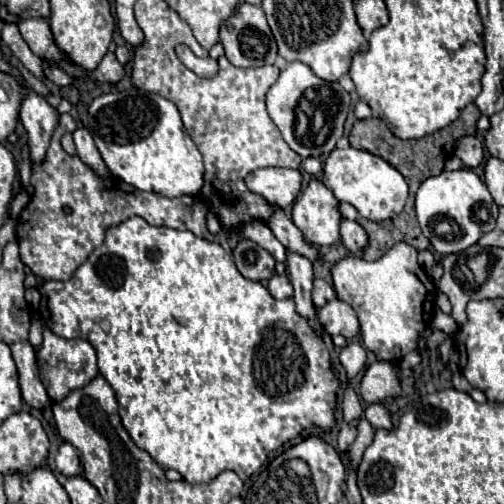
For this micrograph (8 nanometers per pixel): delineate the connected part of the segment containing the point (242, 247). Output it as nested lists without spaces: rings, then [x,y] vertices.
[[[242,238],[238,246],[234,248],[234,262],[236,262],[238,272],[244,278],[256,280],[256,282],[264,282],[272,278],[274,264],[276,264],[270,252],[266,252],[264,248],[260,248],[248,238]]]

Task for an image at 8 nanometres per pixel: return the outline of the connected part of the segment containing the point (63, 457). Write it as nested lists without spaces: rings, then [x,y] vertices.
[[[64,442],[64,444],[58,448],[56,468],[58,468],[58,472],[64,474],[64,476],[78,476],[78,474],[82,474],[82,466],[80,466],[76,448],[72,448],[72,444]]]

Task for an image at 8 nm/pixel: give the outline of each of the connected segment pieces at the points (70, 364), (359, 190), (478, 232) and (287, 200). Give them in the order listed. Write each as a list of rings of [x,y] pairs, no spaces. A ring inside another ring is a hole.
[[[50,328],[44,330],[42,346],[36,348],[36,362],[40,366],[40,380],[42,380],[48,396],[54,398],[52,402],[60,402],[70,390],[84,386],[88,380],[92,380],[98,374],[96,352],[90,346],[90,342],[86,342],[82,338],[74,338],[74,340],[60,338]]]
[[[336,148],[324,162],[324,184],[334,192],[338,200],[350,202],[358,214],[366,220],[380,222],[388,220],[402,212],[408,198],[408,184],[402,174],[384,162],[380,156],[374,156],[366,150],[356,148]]]
[[[444,170],[438,176],[424,180],[416,192],[416,214],[422,228],[422,234],[432,242],[432,248],[438,254],[462,252],[468,246],[476,244],[480,236],[490,232],[496,226],[498,206],[492,200],[486,184],[470,170]],[[438,218],[440,222],[432,222]]]
[[[262,168],[246,176],[250,192],[264,196],[270,204],[288,208],[302,186],[302,174],[292,168]]]

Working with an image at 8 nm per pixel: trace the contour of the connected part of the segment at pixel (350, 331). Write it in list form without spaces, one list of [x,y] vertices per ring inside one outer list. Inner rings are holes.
[[[338,298],[330,300],[324,308],[320,308],[318,318],[320,318],[326,334],[330,334],[330,336],[342,334],[344,338],[352,338],[360,330],[354,308]]]

